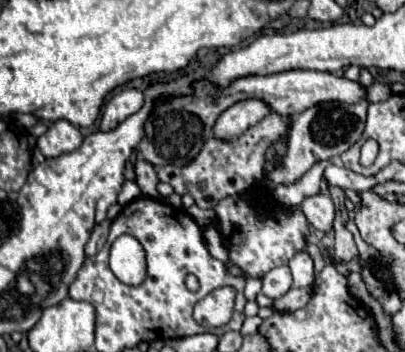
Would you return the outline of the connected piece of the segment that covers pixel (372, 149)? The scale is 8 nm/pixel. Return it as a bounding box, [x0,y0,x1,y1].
[360,139,379,165]

